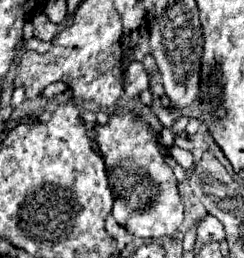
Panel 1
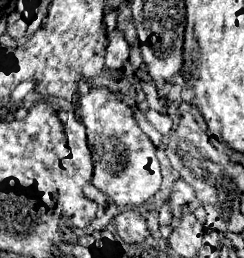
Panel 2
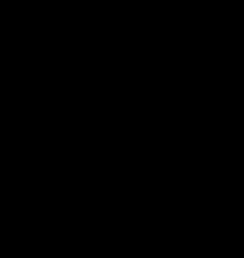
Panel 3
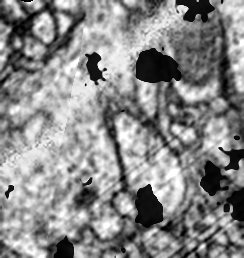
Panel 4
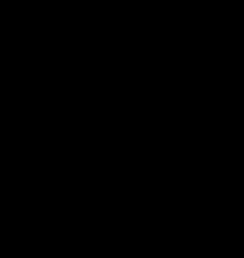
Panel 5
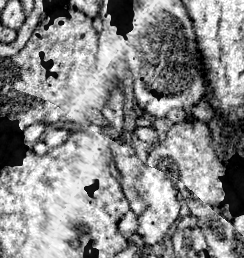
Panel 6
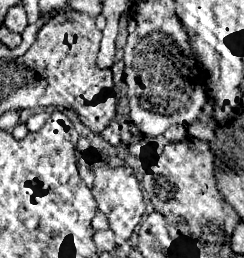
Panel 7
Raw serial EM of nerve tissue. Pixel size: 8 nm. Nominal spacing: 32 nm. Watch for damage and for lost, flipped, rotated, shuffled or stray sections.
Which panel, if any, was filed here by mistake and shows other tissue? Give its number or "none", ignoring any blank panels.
none

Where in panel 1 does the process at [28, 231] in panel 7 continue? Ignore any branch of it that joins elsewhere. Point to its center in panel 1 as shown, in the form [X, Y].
[23, 174]

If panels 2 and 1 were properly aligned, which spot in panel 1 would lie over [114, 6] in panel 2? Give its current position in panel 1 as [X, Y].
[134, 38]

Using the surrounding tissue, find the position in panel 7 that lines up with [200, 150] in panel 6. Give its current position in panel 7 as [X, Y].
[197, 166]

